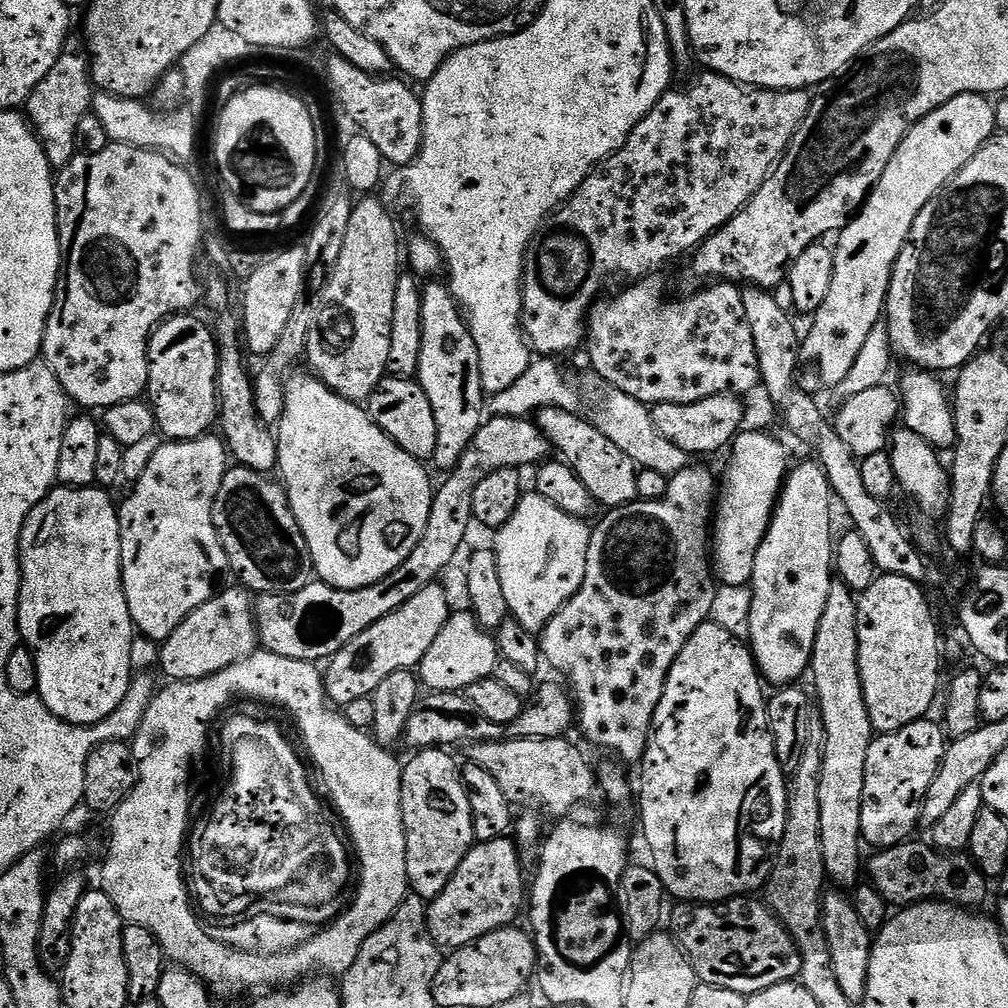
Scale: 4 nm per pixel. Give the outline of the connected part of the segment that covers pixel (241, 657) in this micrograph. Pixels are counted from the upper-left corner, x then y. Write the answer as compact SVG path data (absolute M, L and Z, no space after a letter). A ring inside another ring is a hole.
M235 587L217 591L211 600L191 612L177 626L174 634L170 634L170 638L159 645L160 668L168 675L169 681L206 678L218 670L226 670L226 666L247 660L257 651L258 633L253 593L243 587Z

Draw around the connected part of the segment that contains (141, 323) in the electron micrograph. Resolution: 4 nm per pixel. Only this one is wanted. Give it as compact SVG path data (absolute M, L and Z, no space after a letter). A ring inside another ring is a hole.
M109 143L106 150L101 150L99 154L86 154L85 156L77 155L69 162L65 168L59 169L58 175L55 177L56 185L56 226L60 230L60 279L56 282L56 297L52 303L52 309L48 315L46 322L46 330L44 331L44 347L42 349L43 363L47 364L50 371L54 374L54 378L58 378L58 382L62 386L64 395L68 397L73 405L81 404L81 409L92 410L88 408L97 408L103 410L114 406L118 402L126 402L127 400L138 400L145 395L148 387L148 340L152 337L156 327L163 324L170 316L178 316L188 314L193 311L192 308L196 303L202 300L202 280L196 277L196 255L201 255L202 245L205 243L206 232L204 232L204 200L200 197L200 188L196 185L196 180L187 172L183 163L177 162L171 155L165 154L160 150L150 148L136 148L133 145Z

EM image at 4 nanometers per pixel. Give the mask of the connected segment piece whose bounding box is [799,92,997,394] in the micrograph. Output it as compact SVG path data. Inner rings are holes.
M979 92L962 94L950 98L938 110L926 114L906 134L906 138L894 150L894 158L890 158L890 166L882 170L882 178L872 187L872 192L864 202L864 207L849 220L845 228L840 229L838 239L834 244L836 257L834 258L834 278L830 282L830 294L826 294L826 302L811 317L812 329L803 337L800 347L799 363L802 365L802 388L807 393L819 394L823 388L834 390L850 374L854 366L854 358L866 346L866 338L870 338L870 330L874 330L881 323L884 315L884 303L888 297L888 287L892 277L892 268L896 264L898 254L902 254L904 243L908 240L910 230L914 226L914 218L922 214L922 206L930 202L930 198L937 196L978 154L978 150L986 141L991 140L997 131L994 122L994 104L987 95Z

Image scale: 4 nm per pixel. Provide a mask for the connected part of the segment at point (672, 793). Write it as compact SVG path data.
M706 623L682 646L682 654L674 662L670 674L664 683L662 698L654 714L652 732L648 735L648 745L644 759L638 765L640 771L640 824L644 827L644 840L648 843L648 852L652 855L651 867L656 869L658 878L662 878L665 893L672 892L680 902L723 902L745 894L756 894L768 882L772 872L772 862L786 830L788 813L788 780L774 754L774 742L768 729L768 701L765 685L757 669L756 661L747 643L741 642L714 623Z

